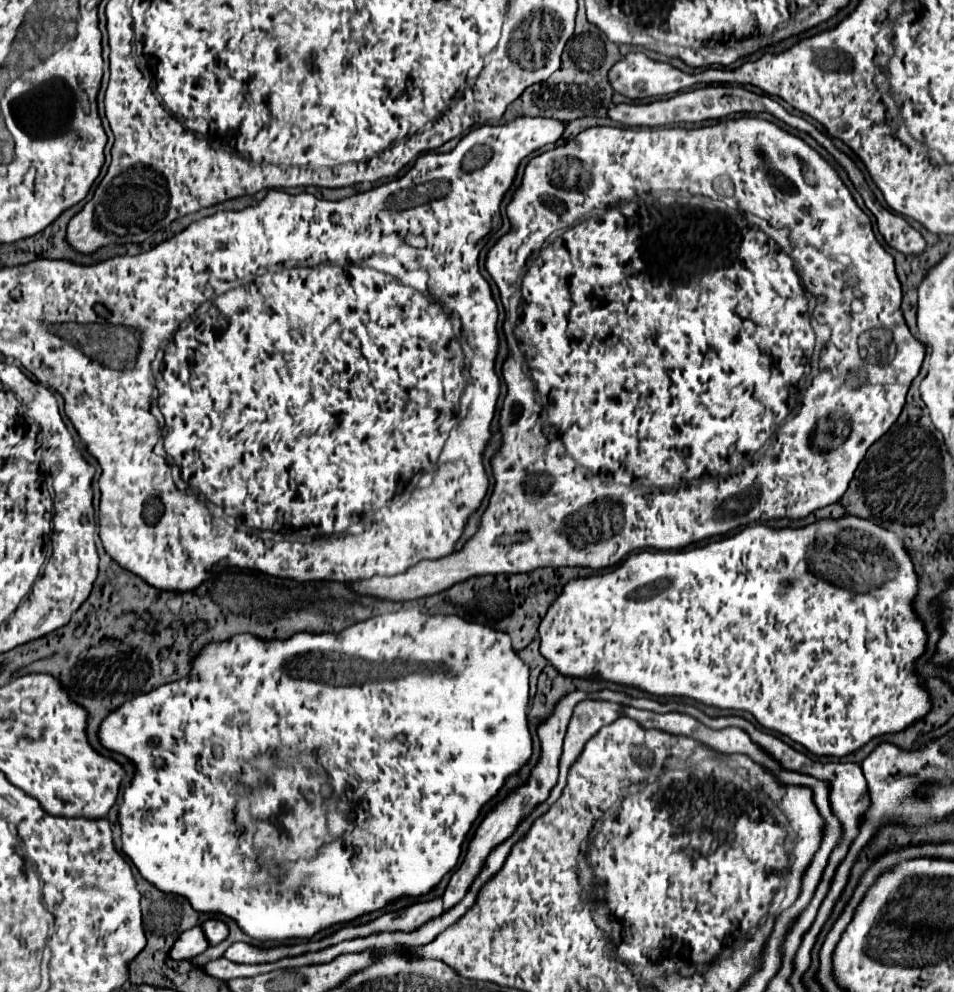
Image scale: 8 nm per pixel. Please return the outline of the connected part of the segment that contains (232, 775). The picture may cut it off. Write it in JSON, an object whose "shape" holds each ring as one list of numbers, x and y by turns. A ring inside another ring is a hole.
{"shape":[[411,608,411,610,399,610,399,612,391,612,391,614,381,614,381,616,375,616,375,618,369,618,369,620,365,620,365,622,359,622,359,624,355,624,355,626,351,626,349,630,343,630,341,634,307,634,307,632,303,632,303,634,295,634,291,640,287,640,287,642,259,642,259,638,255,638,255,636,251,636,251,634,239,634,239,638,231,638,231,642,219,642,219,646,207,646,207,650,203,650,203,654,199,654,197,656,197,660,195,660,195,666,193,666,193,670,191,670,191,674,189,674,189,678,183,678,183,680,177,680,177,682,171,682,171,684,163,684,161,688,157,688,157,690,151,690,151,692,147,692,147,694,143,694,143,696,139,696,139,698,133,698,131,702,125,702,123,704,123,708,119,708,119,710,115,710,115,714,111,714,105,722,103,722,103,726,99,728,99,738,101,738,101,744,105,746,105,748,109,748,109,750,113,750,113,752,119,752,119,754,123,754,123,756,127,756,127,758,131,758,133,762,135,762,135,766,137,766,137,772,135,772,135,776,133,776,133,782,131,782,131,786,125,790,125,794,123,794,123,804,121,804,121,808,119,808,119,822,121,822,121,830,123,830,123,834,121,834,121,840,123,840,123,852,133,860,133,864,137,866,137,870,141,872,141,876,145,878,145,880,149,880,151,884,155,884,159,890,163,890,163,892,175,892,175,894,181,894,181,896,185,896,189,902,191,902,191,906,195,908,195,910,199,910,199,912,221,912,221,914,225,914,225,916,229,916,229,918,233,918,239,926,241,926,241,930,243,932,247,932,251,938,255,938,255,940,285,940,285,938,305,938,305,940,309,940,313,934,317,934,319,930,325,930,325,928,329,928,329,926,333,926,333,924,339,924,339,922,351,922,353,918,357,918,357,916,361,916,361,914,367,914,367,912,373,912,373,910,379,910,379,908,383,908,387,902,391,902,391,900,395,900,395,898,399,898,399,896,421,896,421,894,427,894,435,884,439,884,439,880,457,864,457,860,459,860,459,852,461,852,461,842,465,840,465,834,469,832,469,828,471,828,471,824,475,822,475,818,479,816,479,812,481,812,481,808,499,792,499,788,503,786,503,782,505,782,505,778,509,776,509,774,513,774,513,772,517,772,527,760,529,760,529,756,531,756,531,734,529,734,529,728,527,728,527,702,529,702,529,668,527,668,527,664,513,652,513,648,511,648,511,640,507,638,507,634,499,634,497,630,491,630,491,628,487,628,487,626,483,626,483,624,475,624,475,622,467,622,467,620,459,620,459,616,425,616,425,614,421,614,419,610,415,610,415,608],[303,750,309,750,311,754,313,754,313,758,329,772,329,776,331,776,331,780,335,782,335,780,343,780,345,782,345,792,349,792,349,796,353,798,353,802,355,802,355,808,353,808,353,812,345,812,345,810,341,810,341,808,335,808,335,810,329,810,329,814,327,814,327,820,333,820,335,824,343,824,343,832,341,832,341,838,343,838,343,848,349,852,349,870,347,872,335,872,335,876,331,874,331,878,313,878,313,882,309,882,307,886,303,886,303,888,297,888,297,890,285,890,285,892,279,892,279,888,281,888,281,884,283,884,283,880,285,880,285,872,286,874,290,872,291,867,299,860,311,860,315,854,317,854,317,848,323,844,323,842,327,842,327,826,325,826,325,806,323,806,323,800,327,800,331,794,331,786,325,782,325,780,311,780,311,778,307,778,305,776,305,772,303,772,303,768,295,768,295,770,291,770,291,768,285,768,285,766,279,766,275,772,273,772,273,776,271,776,271,782,269,782,269,786,265,786,257,796,253,796,253,816,259,816,261,818,261,826,259,826,259,832,257,832,257,844,259,846,265,846,265,853,259,857,260,864,265,864,269,866,270,869,272,867,277,866,280,870,271,870,271,874,269,874,269,878,265,880,265,888,251,888,251,882,253,882,253,878,255,878,255,874,257,872,253,872,253,868,261,868,257,862,253,862,251,858,247,858,241,850,239,850,239,844,243,842,243,828,239,828,237,824,235,824,235,804,237,804,237,796,243,796,243,794,247,794,247,786,245,784,241,784,241,782,237,782,237,776,241,774,241,764,243,764,243,760,245,758,259,758,261,754,267,754,267,752,271,752,275,758,279,758,279,756,299,756,299,752,303,752]]}

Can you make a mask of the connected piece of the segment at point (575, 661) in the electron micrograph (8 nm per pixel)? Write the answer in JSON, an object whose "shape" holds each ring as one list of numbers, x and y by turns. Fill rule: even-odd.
{"shape":[[843,516,839,520,821,520,799,530,773,530,765,524,755,524,747,526,735,536,709,542,701,548,631,554,625,562,607,574,571,580,563,588,563,596,551,604,545,618,541,620,539,652,565,676,603,678,637,686,655,696,687,696,715,708,749,710,763,728,789,736,793,742,803,744,817,756,845,756,867,744,873,736,883,736,907,728,931,710,929,694,919,686,919,678,913,674,913,662,923,654,927,640,923,622,911,610,911,600,915,594,917,576,911,560,907,558,907,550,903,550,903,542,899,542,899,538,895,538,889,530,883,530,869,520],[845,530,857,534,857,538,845,538]]}

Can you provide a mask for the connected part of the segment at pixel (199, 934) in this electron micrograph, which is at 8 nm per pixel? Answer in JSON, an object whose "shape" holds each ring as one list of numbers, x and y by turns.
{"shape":[[195,926,187,932,183,932,175,946,171,948,171,958,175,960,191,960,195,956,199,956,201,952,205,952,209,948,209,942,201,930,201,926]]}

